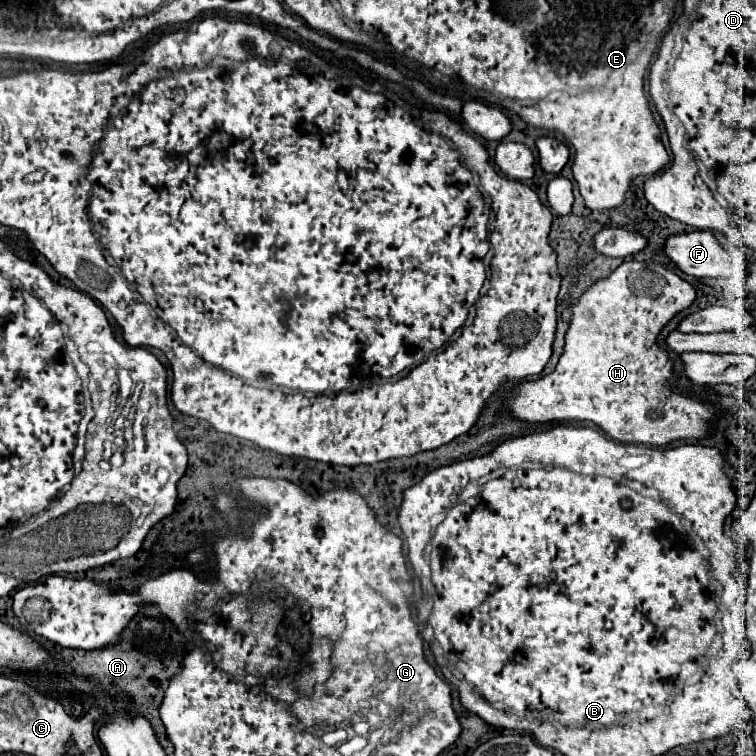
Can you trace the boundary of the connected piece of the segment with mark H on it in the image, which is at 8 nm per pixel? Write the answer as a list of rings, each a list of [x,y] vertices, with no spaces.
[[[622,262],[610,276],[592,284],[572,308],[570,330],[566,332],[564,354],[552,374],[538,378],[534,382],[524,382],[514,390],[514,396],[506,396],[510,414],[528,422],[548,422],[548,420],[588,420],[600,426],[605,434],[624,444],[646,444],[661,447],[672,440],[682,438],[702,438],[708,434],[708,422],[716,418],[718,410],[698,402],[688,395],[674,392],[672,364],[668,354],[656,346],[656,336],[662,326],[682,308],[688,306],[684,290],[692,286],[666,270],[664,266],[648,266],[644,262]]]

